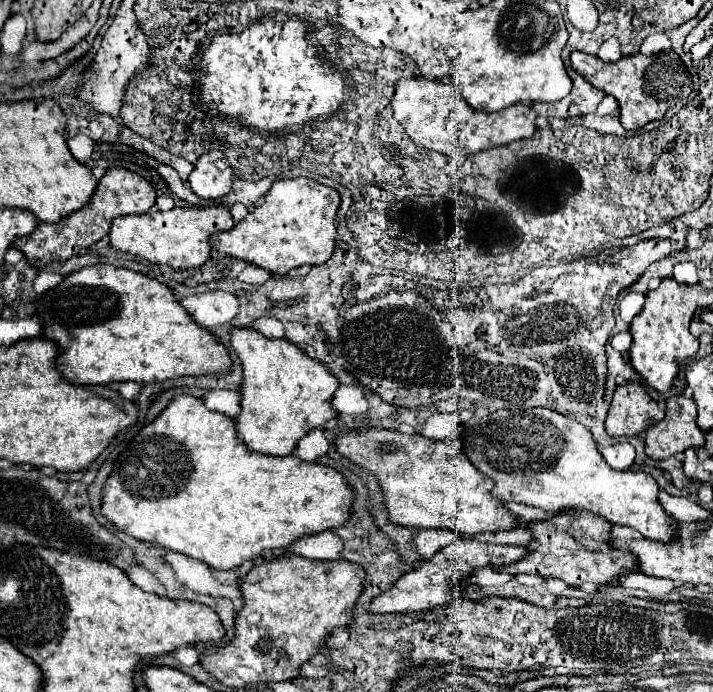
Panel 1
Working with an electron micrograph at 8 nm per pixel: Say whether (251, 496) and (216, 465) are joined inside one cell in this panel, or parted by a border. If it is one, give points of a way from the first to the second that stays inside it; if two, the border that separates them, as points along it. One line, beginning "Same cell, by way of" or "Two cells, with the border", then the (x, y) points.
Same cell, by way of (232, 484)

